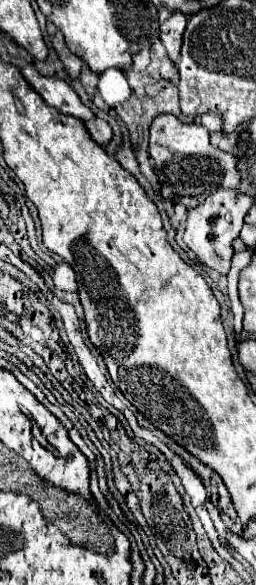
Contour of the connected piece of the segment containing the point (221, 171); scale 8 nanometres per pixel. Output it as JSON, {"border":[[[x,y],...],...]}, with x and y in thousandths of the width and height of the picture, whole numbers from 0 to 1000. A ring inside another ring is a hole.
{"border":[[[617,197],[586,210],[586,248],[578,262],[602,275],[617,299],[633,303],[633,337],[641,340],[695,340],[727,357],[766,354],[813,333],[852,323],[914,323],[938,313],[922,292],[922,268],[898,262],[859,258],[852,251],[820,248],[820,227],[797,214],[773,210],[711,210],[680,197]],[[695,279],[688,289],[664,282]]]}

